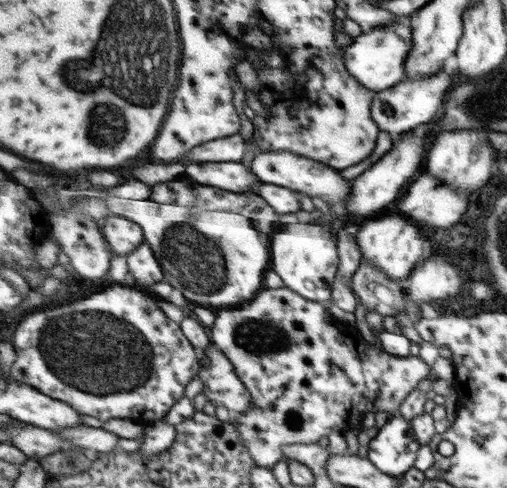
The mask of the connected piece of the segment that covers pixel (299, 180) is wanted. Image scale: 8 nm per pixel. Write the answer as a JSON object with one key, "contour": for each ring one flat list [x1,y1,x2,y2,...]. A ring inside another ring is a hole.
{"contour":[[287,151,259,152,252,158,250,169,261,183,285,187,308,198,318,197,326,204,334,204,339,211,343,211,344,200,350,194,351,180,343,179,337,170]]}

